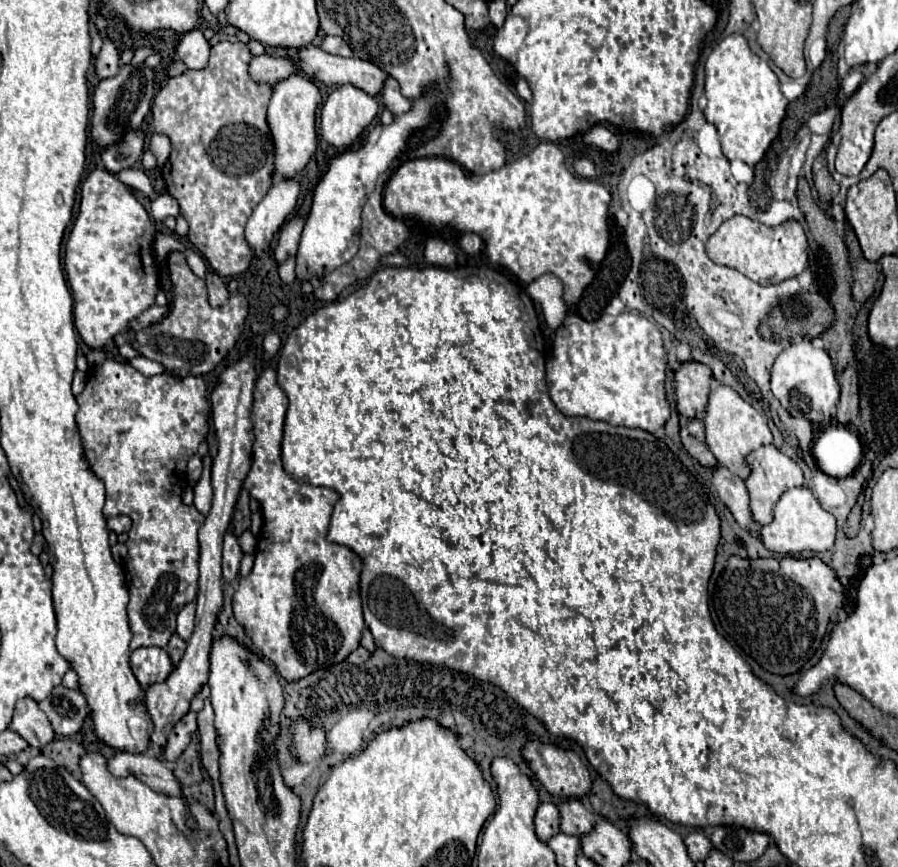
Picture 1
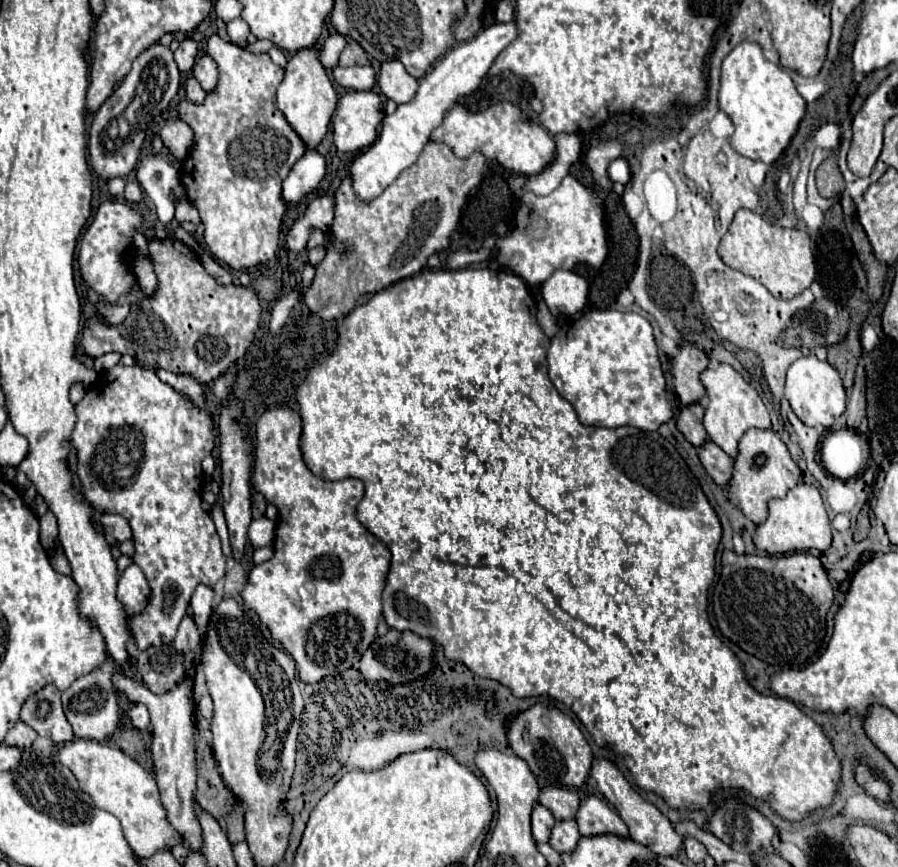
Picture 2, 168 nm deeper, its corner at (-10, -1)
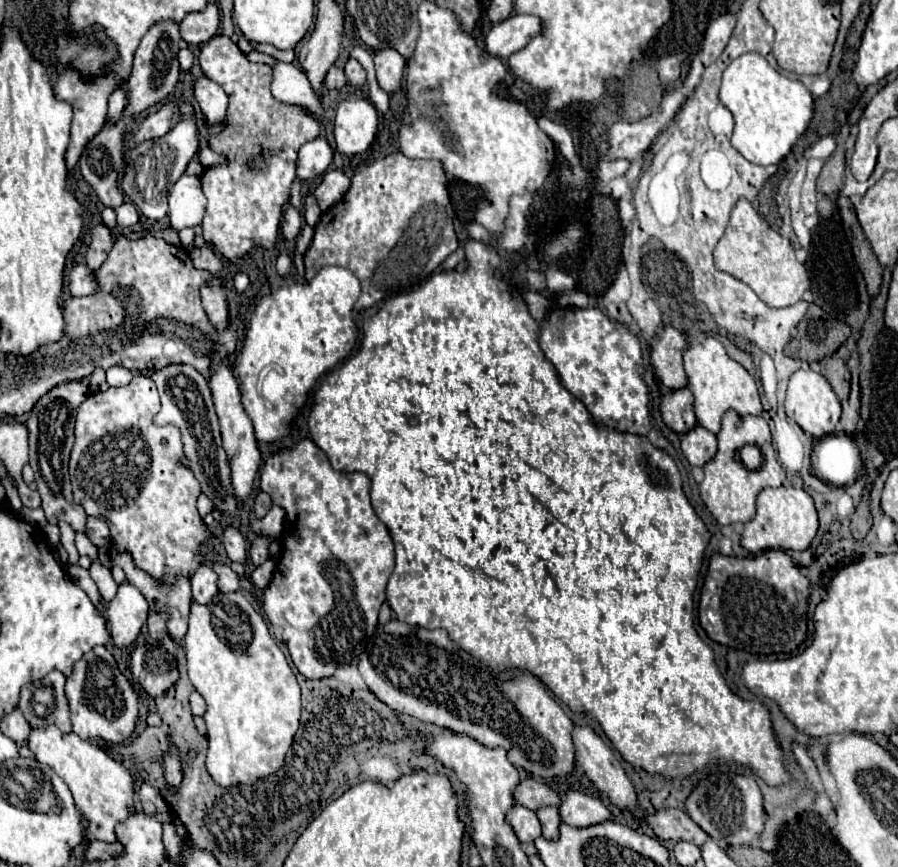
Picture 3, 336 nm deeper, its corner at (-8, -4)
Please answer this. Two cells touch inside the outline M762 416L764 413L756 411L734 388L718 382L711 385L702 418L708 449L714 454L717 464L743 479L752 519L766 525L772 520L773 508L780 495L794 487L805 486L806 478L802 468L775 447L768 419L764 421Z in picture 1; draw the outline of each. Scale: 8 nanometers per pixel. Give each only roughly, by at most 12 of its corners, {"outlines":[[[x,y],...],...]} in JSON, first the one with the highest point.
{"outlines":[[[711,385],[702,415],[717,464],[743,480],[746,456],[773,444],[764,413]],[[774,444],[745,458],[752,519],[772,520],[780,495],[805,473]]]}

